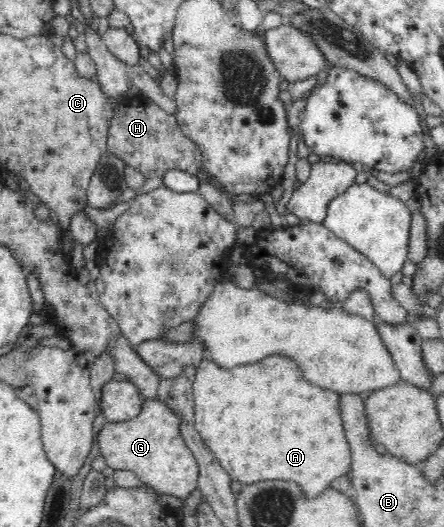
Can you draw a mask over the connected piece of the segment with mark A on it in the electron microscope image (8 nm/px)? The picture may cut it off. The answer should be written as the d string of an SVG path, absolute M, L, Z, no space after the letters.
M272 355L252 364L236 365L232 369L220 369L211 360L202 360L197 367L195 368L196 378L194 378L191 387L193 389L193 427L198 431L205 445L214 453L214 456L220 461L220 464L233 481L241 482L242 485L250 485L264 480L288 480L296 483L301 490L304 490L303 493L310 498L330 488L331 482L335 478L350 472L350 447L345 435L345 428L342 428L343 422L342 418L340 418L340 410L336 408L340 394L312 385L302 379L301 373L294 366L292 359L285 358L282 355Z

